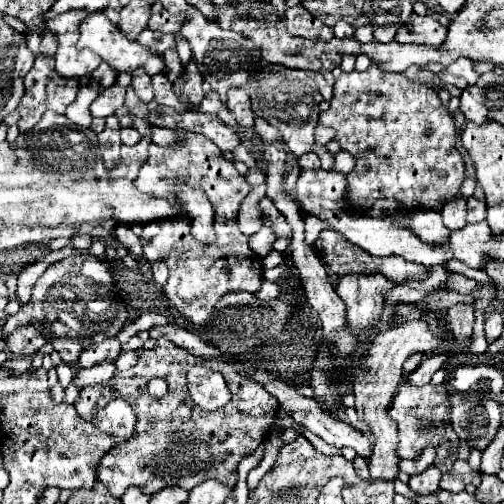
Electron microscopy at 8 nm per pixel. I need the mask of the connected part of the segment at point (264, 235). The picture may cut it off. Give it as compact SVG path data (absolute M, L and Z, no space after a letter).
M263 225L261 231L257 231L255 235L249 237L249 247L251 247L251 251L253 251L255 255L265 257L265 255L271 251L271 245L273 245L275 239L277 239L277 237L275 237L275 233L271 231L271 227Z

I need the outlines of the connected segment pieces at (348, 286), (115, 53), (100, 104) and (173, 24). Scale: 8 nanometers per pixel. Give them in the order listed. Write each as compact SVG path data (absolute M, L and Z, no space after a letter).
M349 273L337 281L337 293L347 305L347 325L353 333L361 333L367 327L375 327L379 323L379 313L385 305L385 293L393 289L395 283L389 281L381 273Z
M93 13L89 15L83 23L81 23L81 37L79 37L79 43L77 43L79 49L91 49L95 51L105 63L111 63L111 67L115 71L135 71L135 69L145 69L149 75L157 75L157 73L163 73L165 71L165 63L163 63L163 57L153 53L149 47L143 47L135 41L129 41L103 13Z
M121 73L119 81L109 87L109 89L101 89L99 97L91 103L91 115L95 117L111 117L115 115L125 101L125 89L131 85L131 75L129 73Z
M161 11L149 19L149 29L159 33L179 33L183 27L183 15L171 15L169 11Z

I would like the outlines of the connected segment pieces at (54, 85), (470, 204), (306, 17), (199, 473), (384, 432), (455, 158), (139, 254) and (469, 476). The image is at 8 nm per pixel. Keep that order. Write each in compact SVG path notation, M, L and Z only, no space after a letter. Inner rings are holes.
M35 55L35 65L31 67L31 71L25 75L25 95L17 107L19 111L19 121L17 127L21 133L31 131L43 117L43 113L47 109L55 111L55 113L65 113L65 107L71 105L77 97L77 89L79 89L79 79L63 79L57 71L55 71L55 59L49 55Z
M475 197L467 199L467 223L477 223L487 217L487 205Z
M291 7L285 13L286 27L294 36L311 39L311 41L331 41L333 31L325 27L317 17L313 17L303 7Z
M161 337L157 339L157 347L144 350L139 355L135 367L115 373L113 387L111 381L108 381L106 384L90 385L79 393L75 409L79 411L81 419L95 419L97 411L103 409L115 397L125 399L133 407L137 417L133 439L127 443L119 443L119 447L113 447L107 455L103 455L97 467L97 481L101 481L113 497L119 499L123 491L127 491L127 487L143 487L147 495L155 495L165 487L183 487L191 491L195 485L211 479L215 469L223 467L225 471L229 471L229 475L235 473L241 459L255 453L255 449L267 439L273 427L273 415L277 415L279 409L277 399L269 395L261 385L239 375L233 363L225 363L221 375L225 377L225 383L231 391L231 401L219 411L203 411L185 393L187 371L195 363L213 363L213 361L197 359L183 347L177 347L175 343ZM155 377L167 381L167 393L161 399L153 399L147 393L147 385ZM143 407L145 411L141 411ZM197 417L199 421L191 421Z
M415 319L415 323L401 323L395 325L387 331L377 333L371 343L367 353L363 355L363 359L359 361L359 371L357 371L357 381L355 381L355 403L357 403L357 413L363 421L367 421L371 425L371 433L377 437L375 447L373 447L373 457L369 461L369 471L371 471L371 479L387 479L387 481L395 481L399 477L399 455L397 455L397 447L399 447L399 437L397 437L397 423L387 415L387 411L391 409L395 391L399 389L401 381L403 381L403 363L409 355L413 353L429 353L433 349L437 349L445 339L449 339L451 331L443 331L439 335L435 335L429 327L427 327L427 319Z
M371 65L363 73L341 73L341 77L335 81L331 109L319 115L319 123L333 127L337 131L335 139L339 141L339 145L345 151L353 153L357 159L355 169L347 175L347 183L349 201L353 207L359 207L361 215L391 219L405 225L407 215L403 213L407 211L399 211L399 203L407 207L407 201L421 201L421 191L413 187L423 187L423 203L429 203L429 209L433 211L441 211L441 201L447 201L447 197L453 199L465 179L465 165L461 153L455 147L455 123L449 109L441 103L435 87L425 83L413 83L403 73L387 73L375 65ZM425 129L431 129L431 133L427 135Z
M119 225L119 227L115 229L115 237L119 239L119 243L121 243L123 247L127 247L127 249L129 249L129 253L131 253L131 255L135 255L135 259L137 259L137 261L143 261L143 259L145 259L145 257L143 257L143 245L141 245L139 237L131 231L131 227Z
M461 441L461 445L459 445L459 457L457 457L453 469L447 471L447 473L443 473L443 477L441 477L441 489L451 491L451 493L459 493L459 491L465 489L465 485L481 481L479 471L473 471L469 467L469 463L467 463L469 451L471 451L471 447L465 441Z

